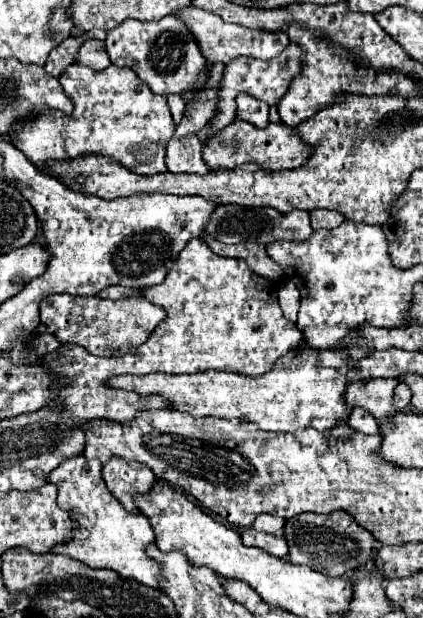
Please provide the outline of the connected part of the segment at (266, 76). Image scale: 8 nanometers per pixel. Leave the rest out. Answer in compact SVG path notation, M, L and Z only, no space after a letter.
M290 43L278 57L270 59L270 61L262 61L262 59L254 59L254 57L238 57L234 61L230 61L224 69L224 79L222 79L222 87L220 87L220 105L218 105L218 113L216 117L210 121L212 125L212 133L216 133L218 129L226 127L228 123L234 121L236 115L236 103L234 97L238 93L248 93L260 100L266 101L268 105L276 105L288 91L290 81L302 71L302 49L298 43Z

